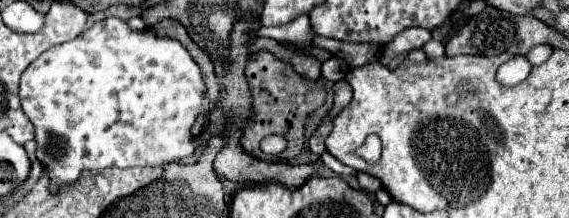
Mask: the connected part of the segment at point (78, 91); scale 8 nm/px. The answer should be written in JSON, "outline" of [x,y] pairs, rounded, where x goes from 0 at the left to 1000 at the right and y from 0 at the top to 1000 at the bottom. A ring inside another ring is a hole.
{"outline":[[[202,73],[174,92],[128,193],[97,211],[54,284],[37,339],[33,450],[44,532],[62,578],[65,725],[83,771],[93,890],[132,844],[146,789],[174,789],[192,761],[286,761],[336,716],[346,679],[336,587],[350,523],[371,505],[353,321],[318,193],[279,174],[265,138],[230,138],[220,92]]]}

